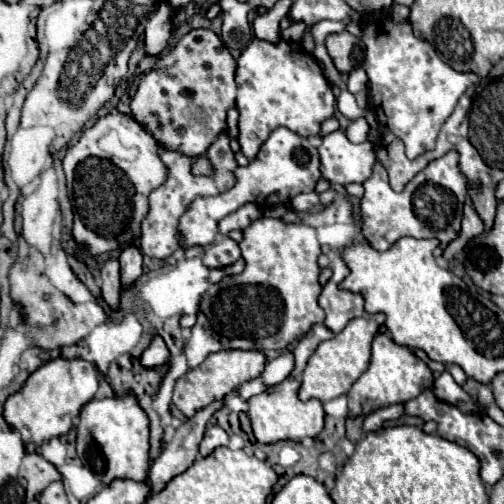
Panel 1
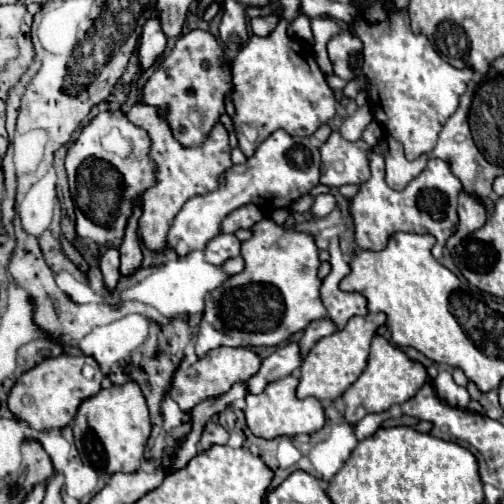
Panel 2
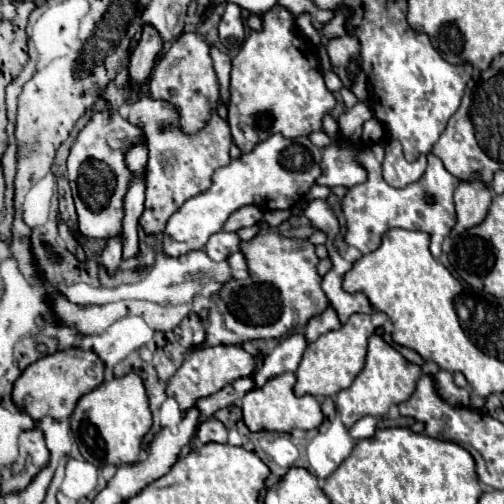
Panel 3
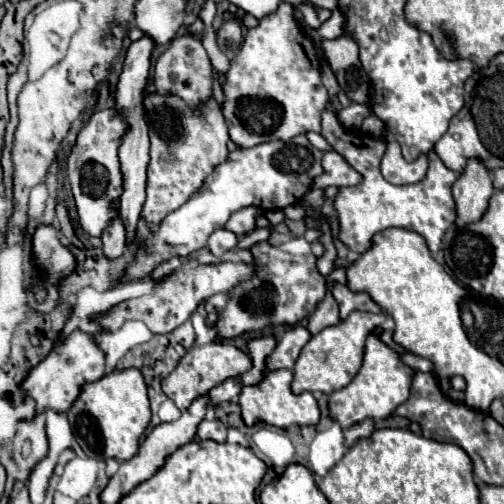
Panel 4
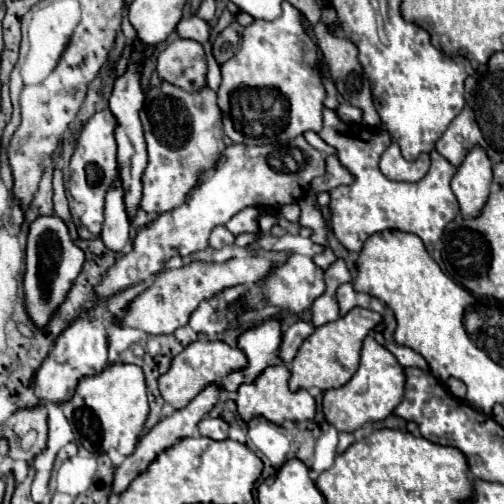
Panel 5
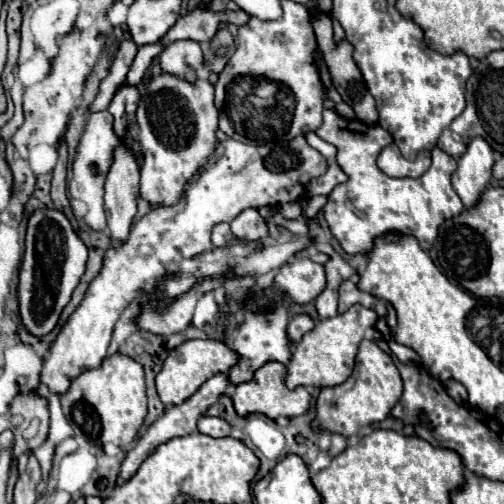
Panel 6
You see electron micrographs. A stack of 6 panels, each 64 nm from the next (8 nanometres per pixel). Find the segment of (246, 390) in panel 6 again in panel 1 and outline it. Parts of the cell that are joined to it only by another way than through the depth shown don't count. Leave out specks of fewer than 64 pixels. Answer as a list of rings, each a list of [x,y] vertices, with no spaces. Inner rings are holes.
[[[286,378],[284,382],[268,388],[268,392],[262,392],[258,396],[252,396],[248,400],[248,416],[252,422],[254,436],[260,444],[274,444],[278,440],[290,440],[300,442],[302,438],[316,438],[320,430],[324,428],[324,408],[320,400],[308,400],[302,402],[298,398],[300,382],[296,378]]]

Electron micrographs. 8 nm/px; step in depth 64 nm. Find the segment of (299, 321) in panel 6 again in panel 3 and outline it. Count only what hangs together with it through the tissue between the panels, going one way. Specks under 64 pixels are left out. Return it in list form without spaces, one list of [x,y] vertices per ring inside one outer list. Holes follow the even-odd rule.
[[[290,334],[288,338],[280,340],[278,346],[264,358],[262,368],[256,370],[254,374],[256,388],[262,388],[274,376],[280,376],[284,372],[296,372],[304,350],[306,340],[302,334]]]

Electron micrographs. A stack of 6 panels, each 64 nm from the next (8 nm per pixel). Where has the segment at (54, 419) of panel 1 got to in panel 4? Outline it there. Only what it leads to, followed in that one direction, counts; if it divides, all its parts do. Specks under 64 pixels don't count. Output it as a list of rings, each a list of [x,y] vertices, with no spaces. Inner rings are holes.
[[[82,330],[72,332],[62,344],[58,344],[40,364],[30,368],[28,376],[22,380],[20,388],[28,398],[36,402],[36,414],[44,410],[54,412],[68,412],[78,398],[84,384],[96,382],[104,376],[104,354],[94,342],[92,334],[86,334]]]

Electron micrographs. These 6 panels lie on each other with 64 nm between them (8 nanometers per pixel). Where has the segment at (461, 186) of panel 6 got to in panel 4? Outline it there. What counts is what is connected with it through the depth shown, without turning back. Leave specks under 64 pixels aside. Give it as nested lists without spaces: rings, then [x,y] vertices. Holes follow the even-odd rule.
[[[468,160],[466,170],[458,176],[452,192],[458,212],[456,226],[478,222],[488,208],[490,196],[494,194],[490,170],[486,170],[480,160]]]

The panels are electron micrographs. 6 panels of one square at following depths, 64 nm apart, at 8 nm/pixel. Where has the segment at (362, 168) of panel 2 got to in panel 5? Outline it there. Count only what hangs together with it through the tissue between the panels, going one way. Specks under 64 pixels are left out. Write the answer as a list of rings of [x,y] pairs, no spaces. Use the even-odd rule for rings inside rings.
[[[332,154],[332,156],[326,156],[326,174],[312,180],[310,188],[312,188],[312,192],[318,194],[318,192],[330,192],[336,186],[352,184],[352,182],[354,182],[354,176],[340,164],[338,156]]]

